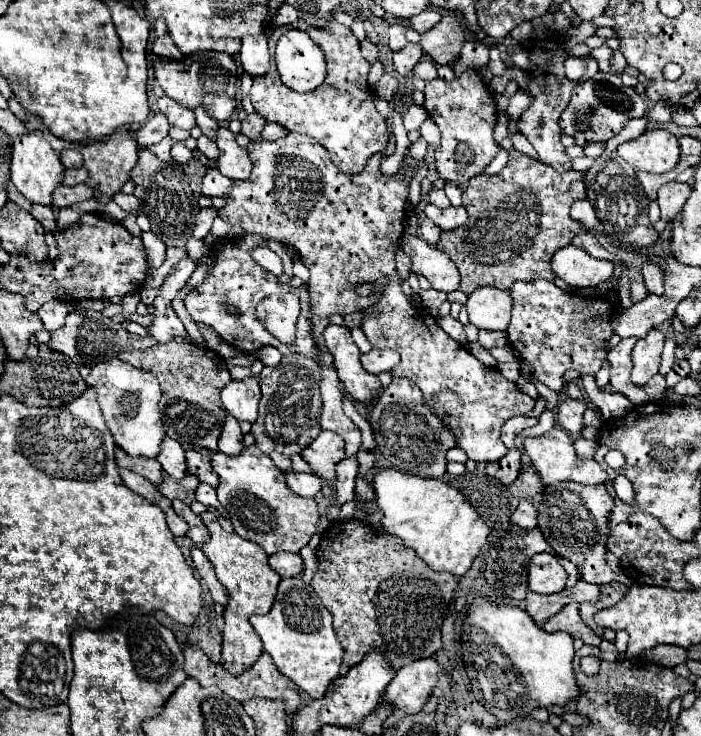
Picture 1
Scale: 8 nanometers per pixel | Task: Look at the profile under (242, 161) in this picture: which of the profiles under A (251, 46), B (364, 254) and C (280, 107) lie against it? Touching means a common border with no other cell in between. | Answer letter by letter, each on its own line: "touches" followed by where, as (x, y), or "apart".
A: apart
B: touches (252, 165)
C: apart

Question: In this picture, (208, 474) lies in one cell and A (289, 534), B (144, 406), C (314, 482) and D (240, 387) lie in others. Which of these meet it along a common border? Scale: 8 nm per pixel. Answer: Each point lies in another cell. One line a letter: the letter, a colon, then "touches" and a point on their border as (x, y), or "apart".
A: touches (214, 469)
B: apart
C: apart
D: apart

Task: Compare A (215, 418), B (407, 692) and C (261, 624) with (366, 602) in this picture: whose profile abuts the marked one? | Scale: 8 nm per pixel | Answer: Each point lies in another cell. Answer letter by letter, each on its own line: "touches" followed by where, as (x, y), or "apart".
A: apart
B: touches (414, 660)
C: touches (332, 625)

